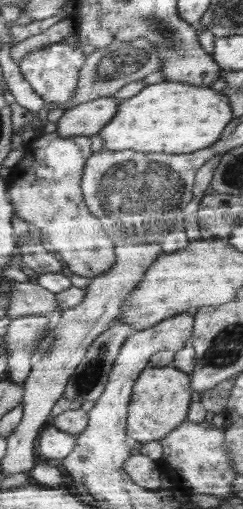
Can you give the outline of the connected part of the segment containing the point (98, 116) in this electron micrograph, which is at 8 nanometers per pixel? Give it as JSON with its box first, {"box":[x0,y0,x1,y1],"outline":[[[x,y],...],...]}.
{"box":[56,96,119,137],"outline":[[[107,96],[66,109],[57,122],[56,132],[61,137],[99,134],[115,118],[119,103]]]}

